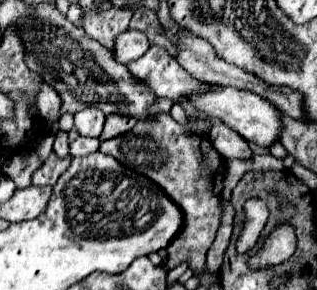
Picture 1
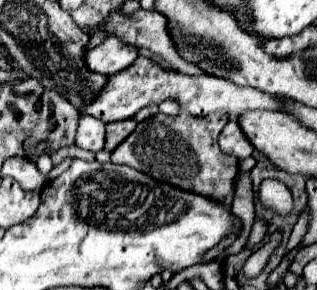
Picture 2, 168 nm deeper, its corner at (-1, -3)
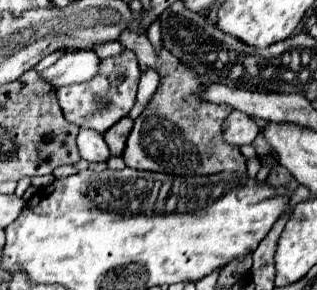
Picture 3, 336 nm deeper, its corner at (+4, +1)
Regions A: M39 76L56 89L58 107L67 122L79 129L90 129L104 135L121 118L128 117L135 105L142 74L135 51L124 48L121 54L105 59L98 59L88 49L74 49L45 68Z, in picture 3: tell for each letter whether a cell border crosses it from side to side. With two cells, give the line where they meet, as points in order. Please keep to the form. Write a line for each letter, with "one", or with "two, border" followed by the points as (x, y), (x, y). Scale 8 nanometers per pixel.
A: two, border (100, 59), (97, 70), (88, 80), (55, 88)

